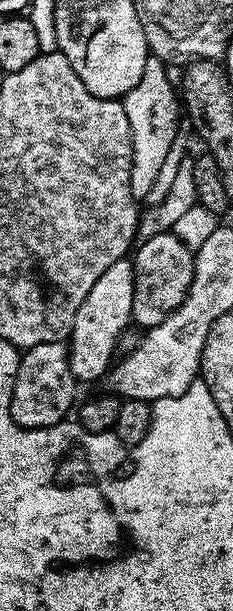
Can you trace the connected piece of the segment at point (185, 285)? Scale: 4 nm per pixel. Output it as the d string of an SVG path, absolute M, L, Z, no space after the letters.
M172 230L143 240L133 249L134 293L130 319L139 328L149 330L160 326L164 318L172 315L186 301L192 286L194 253Z

